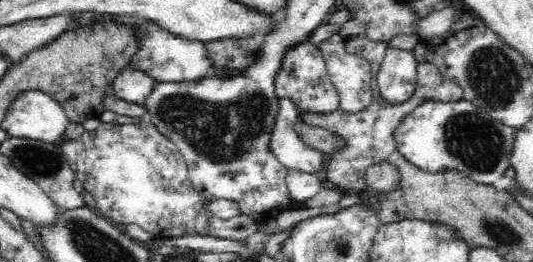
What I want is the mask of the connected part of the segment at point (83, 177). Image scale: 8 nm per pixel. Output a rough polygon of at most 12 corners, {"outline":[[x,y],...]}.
{"outline":[[148,118],[59,141],[98,213],[156,238],[209,212]]}

